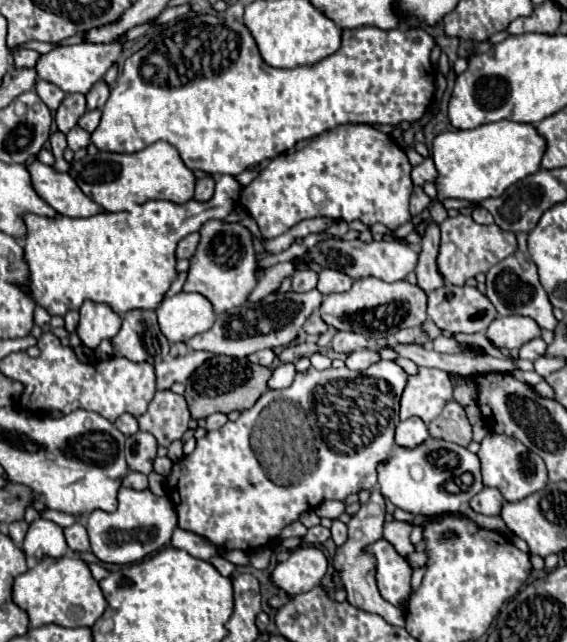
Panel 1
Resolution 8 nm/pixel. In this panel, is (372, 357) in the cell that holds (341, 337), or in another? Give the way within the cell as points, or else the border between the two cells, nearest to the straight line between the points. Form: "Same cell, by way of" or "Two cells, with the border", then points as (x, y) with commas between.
Two cells, with the border (344, 358), (345, 356), (348, 356), (350, 353), (353, 353), (354, 351), (361, 351), (364, 349), (369, 349), (371, 347)

